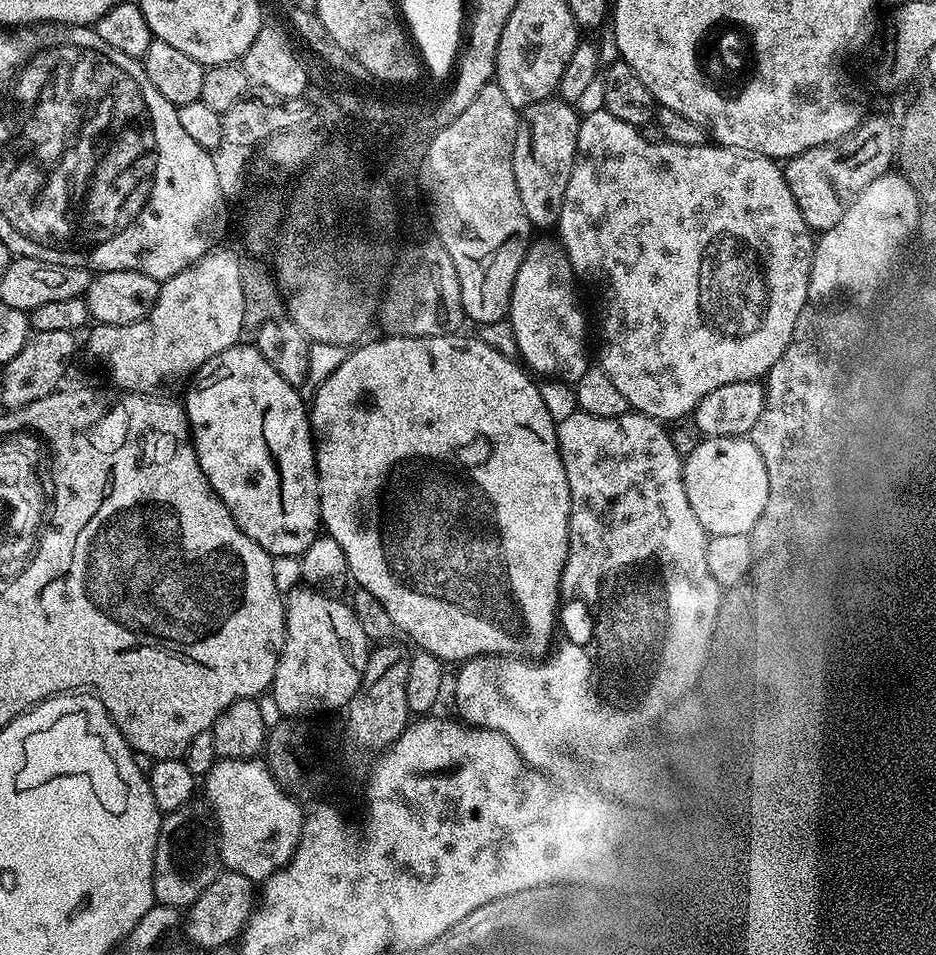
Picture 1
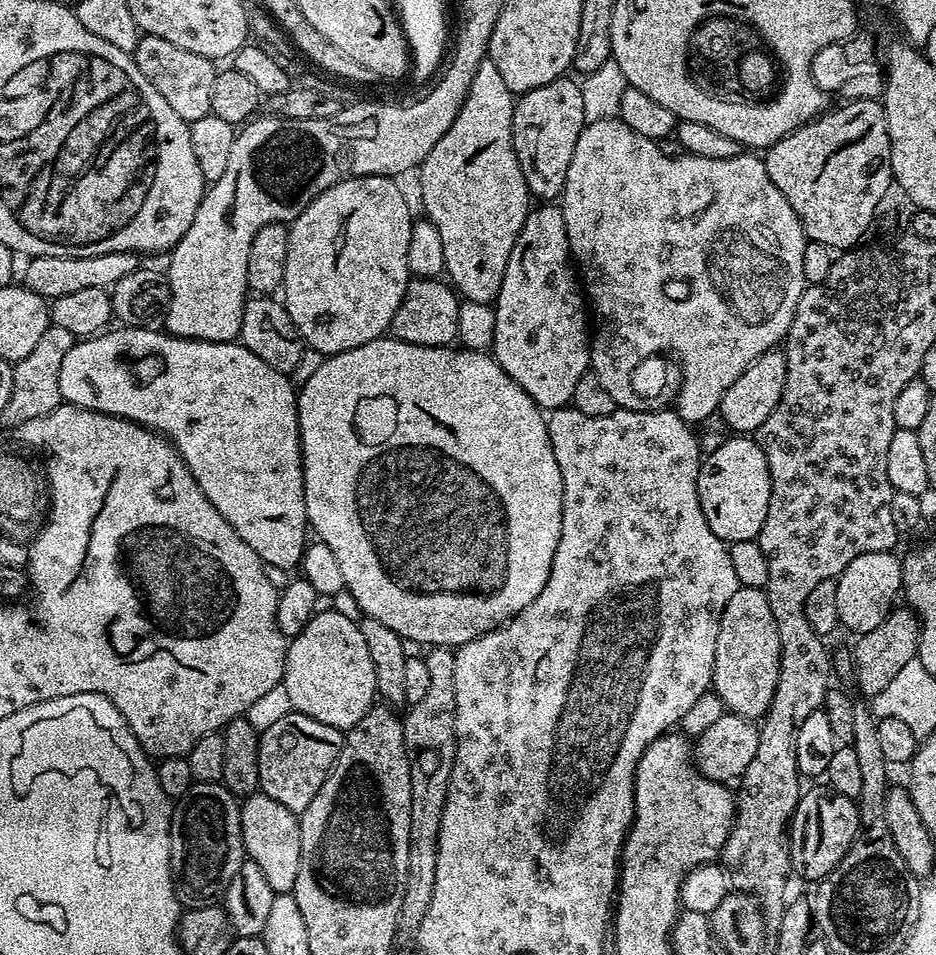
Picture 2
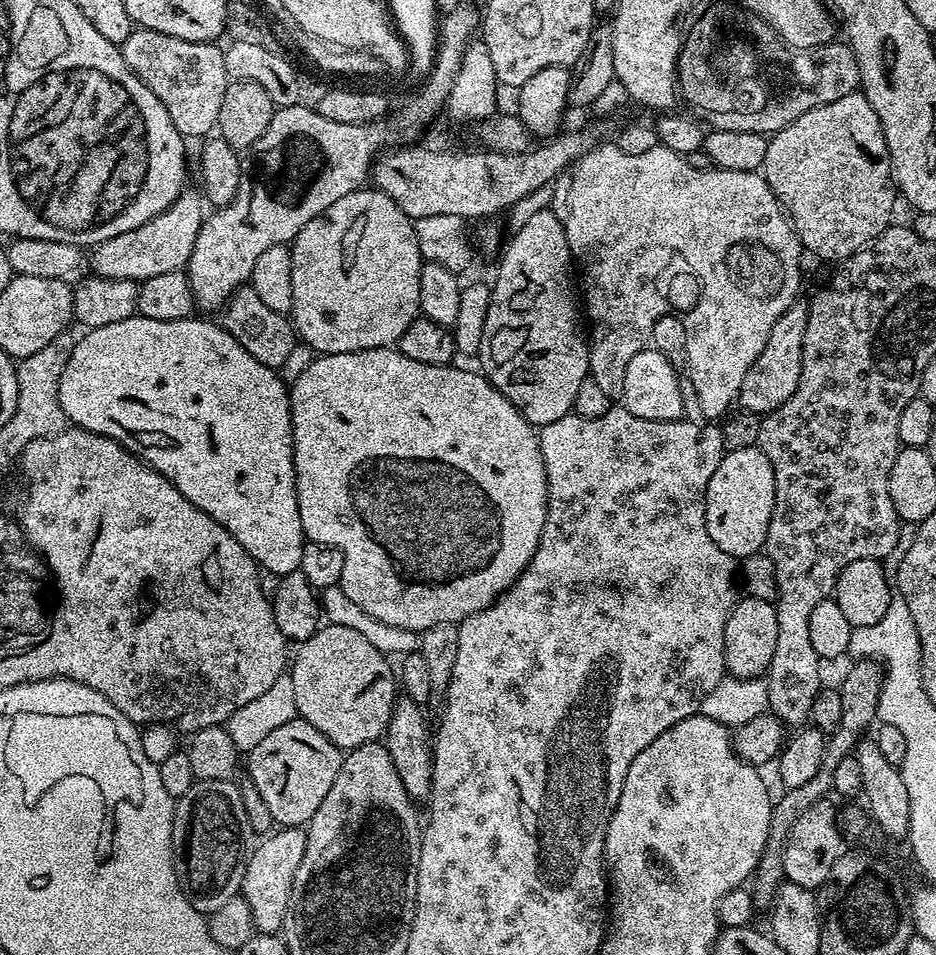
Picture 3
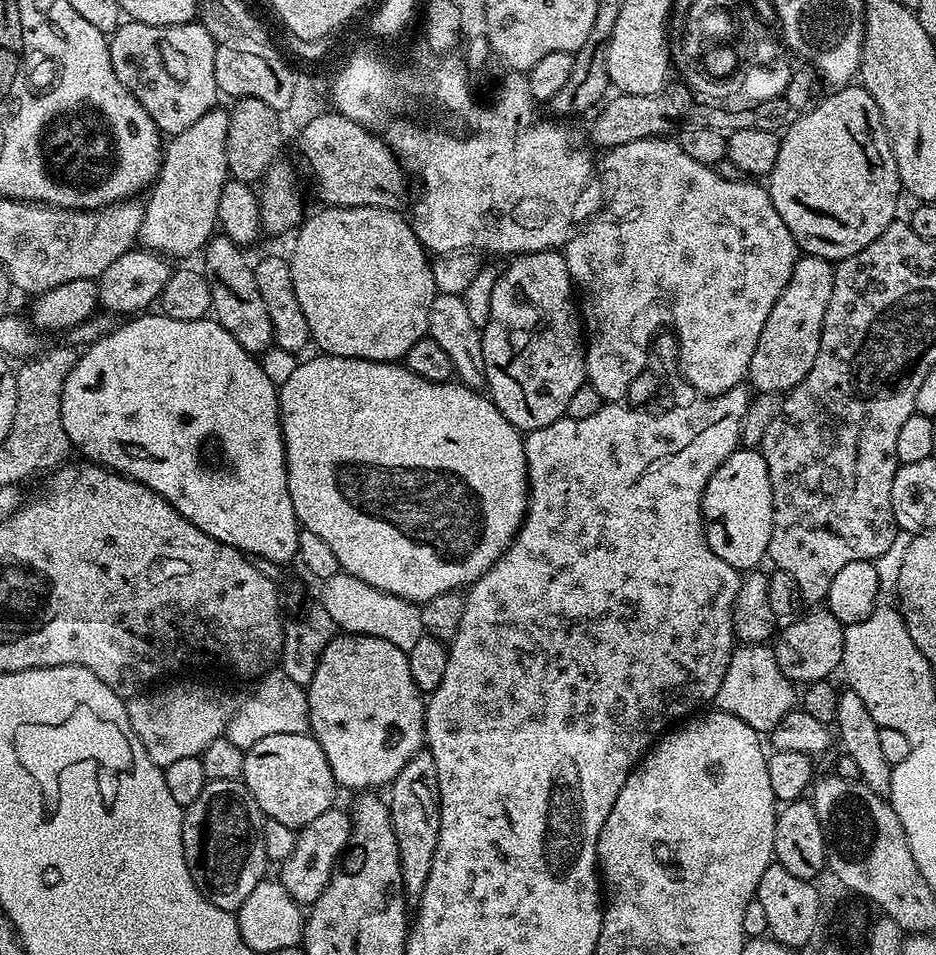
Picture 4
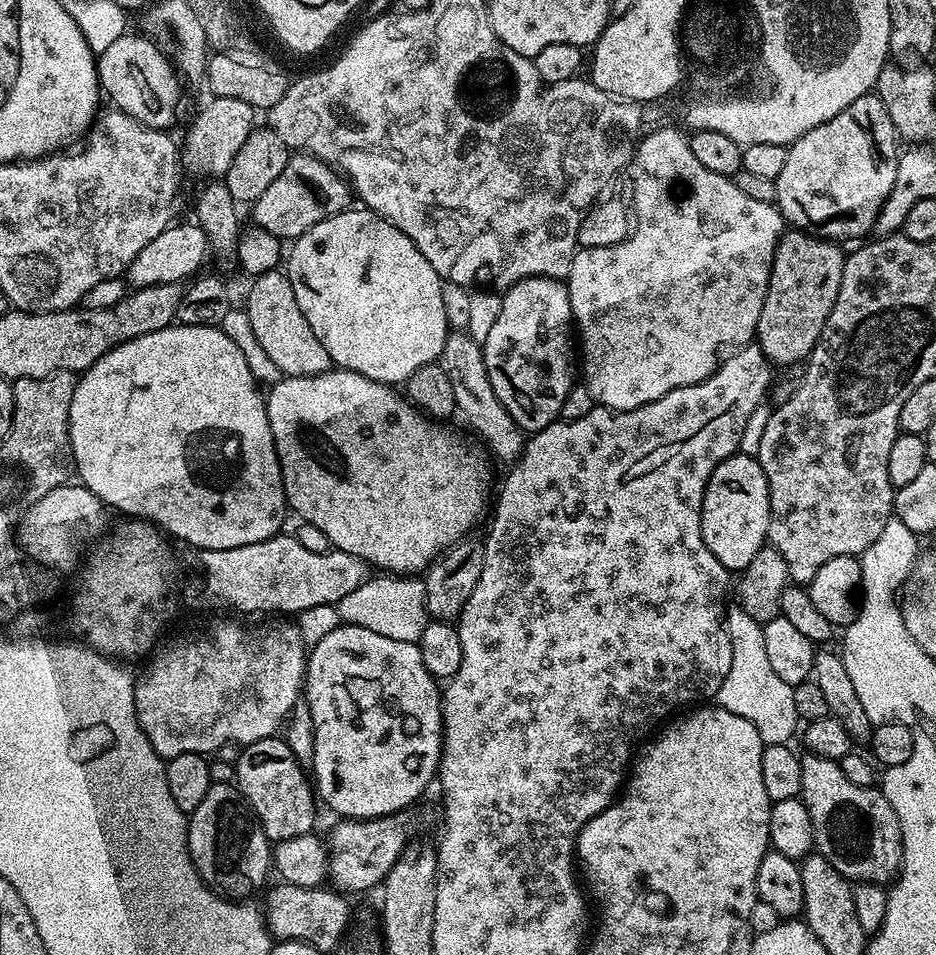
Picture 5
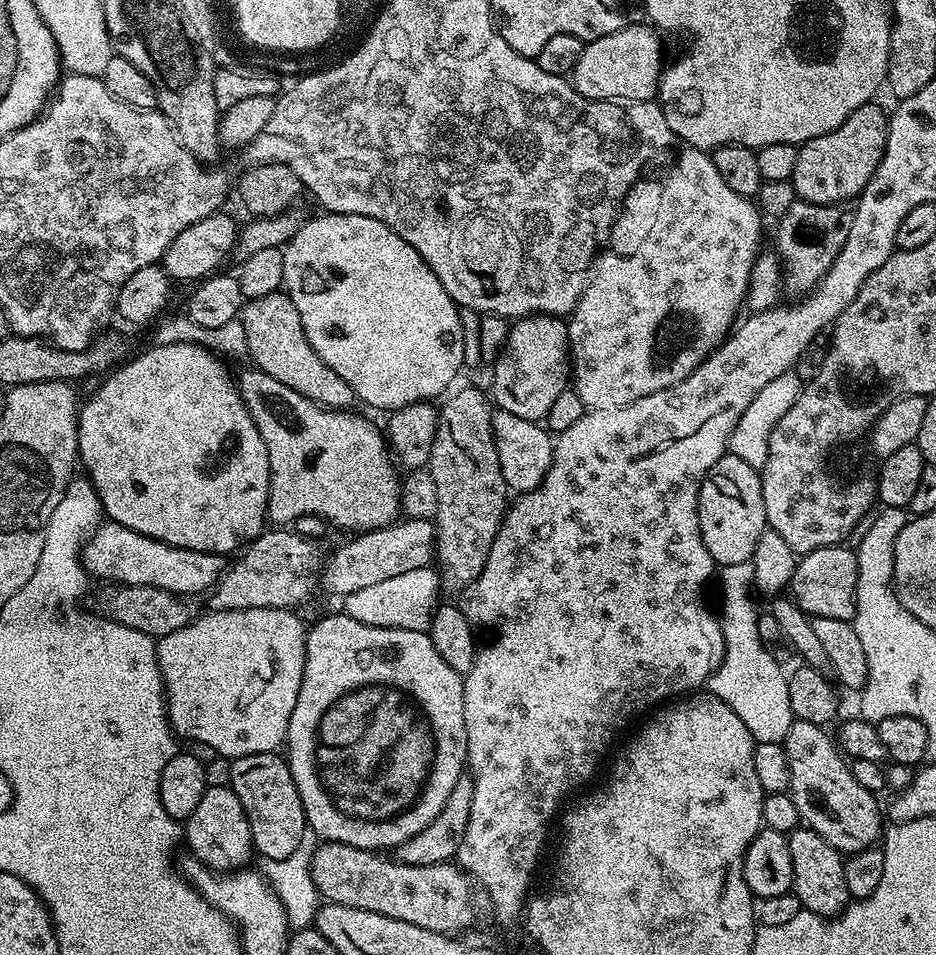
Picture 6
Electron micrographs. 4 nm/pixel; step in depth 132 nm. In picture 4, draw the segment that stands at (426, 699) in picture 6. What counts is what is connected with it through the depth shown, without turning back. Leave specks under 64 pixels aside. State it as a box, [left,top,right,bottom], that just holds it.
[306,634,425,790]

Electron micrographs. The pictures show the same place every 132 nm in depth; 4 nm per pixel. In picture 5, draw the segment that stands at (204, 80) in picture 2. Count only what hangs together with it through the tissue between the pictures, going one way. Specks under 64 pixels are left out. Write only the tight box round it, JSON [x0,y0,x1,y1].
[96,34,181,129]

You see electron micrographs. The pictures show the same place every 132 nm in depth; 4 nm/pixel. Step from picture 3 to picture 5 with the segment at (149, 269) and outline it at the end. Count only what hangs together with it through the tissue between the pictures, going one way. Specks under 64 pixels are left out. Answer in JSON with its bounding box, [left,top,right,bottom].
[182,96,257,178]

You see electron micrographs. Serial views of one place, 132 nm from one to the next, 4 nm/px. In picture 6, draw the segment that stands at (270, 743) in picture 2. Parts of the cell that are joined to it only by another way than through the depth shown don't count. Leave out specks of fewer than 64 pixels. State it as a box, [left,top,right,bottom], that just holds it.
[232,752,306,862]

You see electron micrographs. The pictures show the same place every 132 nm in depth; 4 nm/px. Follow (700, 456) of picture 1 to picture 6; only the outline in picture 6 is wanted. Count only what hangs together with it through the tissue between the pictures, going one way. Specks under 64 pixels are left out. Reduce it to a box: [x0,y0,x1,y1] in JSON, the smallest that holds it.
[698,454,768,565]

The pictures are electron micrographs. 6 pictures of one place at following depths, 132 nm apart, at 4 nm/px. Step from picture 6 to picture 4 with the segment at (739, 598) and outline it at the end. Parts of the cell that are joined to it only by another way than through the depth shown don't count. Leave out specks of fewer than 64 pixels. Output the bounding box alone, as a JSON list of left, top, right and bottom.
[714,643,798,734]

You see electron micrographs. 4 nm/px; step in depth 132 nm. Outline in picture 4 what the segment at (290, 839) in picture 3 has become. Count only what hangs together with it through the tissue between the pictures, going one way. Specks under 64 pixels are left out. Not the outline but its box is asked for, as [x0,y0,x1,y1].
[278,806,352,906]

